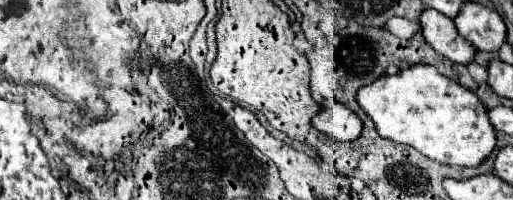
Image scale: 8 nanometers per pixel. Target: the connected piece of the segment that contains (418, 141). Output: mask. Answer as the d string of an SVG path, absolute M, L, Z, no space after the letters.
M420 63L396 75L382 75L374 83L360 87L356 101L374 121L380 137L410 145L438 163L478 167L494 151L494 127L480 99L460 83L440 75L436 67Z

